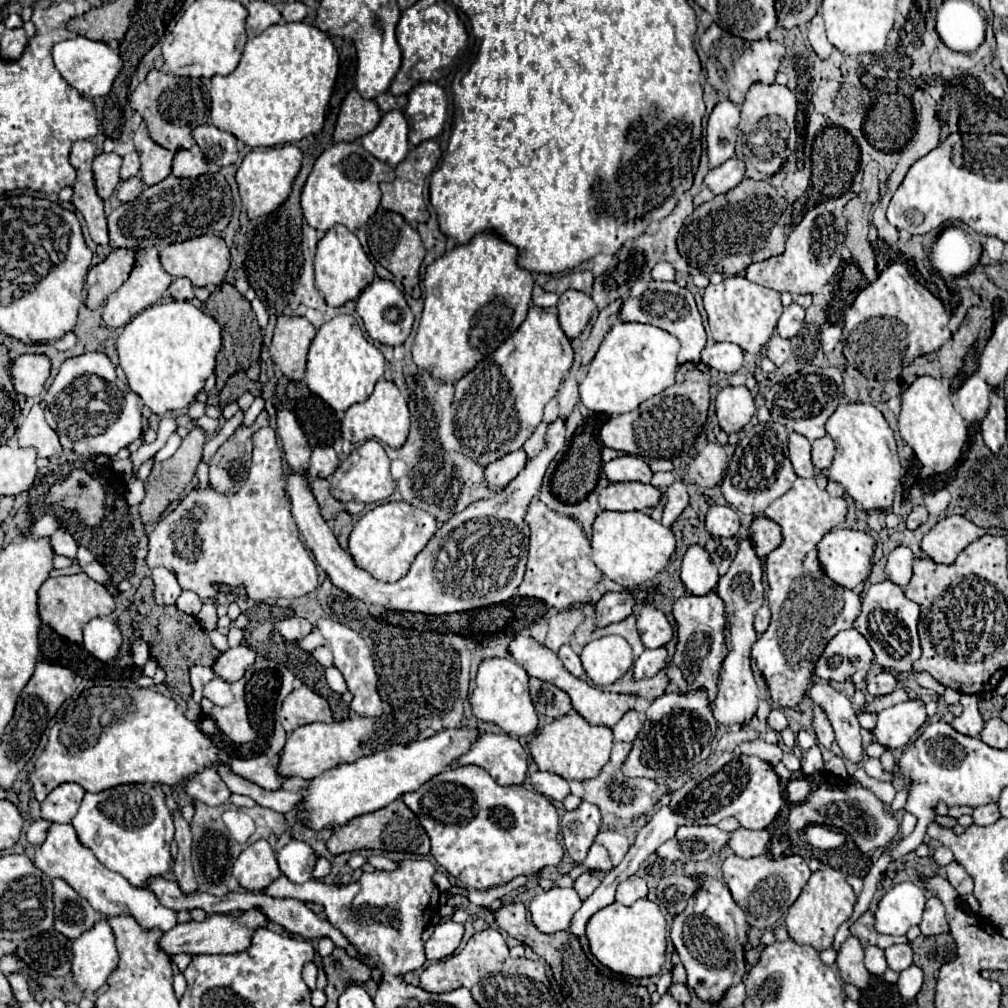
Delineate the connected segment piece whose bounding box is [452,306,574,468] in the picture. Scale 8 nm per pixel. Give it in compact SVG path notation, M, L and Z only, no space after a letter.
M532 306L522 326L472 372L456 382L454 432L464 456L488 466L520 450L542 422L542 412L568 374L574 360L570 340L558 324L554 308Z

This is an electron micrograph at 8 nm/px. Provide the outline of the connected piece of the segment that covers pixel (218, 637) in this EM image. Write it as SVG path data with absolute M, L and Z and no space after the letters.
M206 630L206 634L208 634L208 638L212 640L212 644L214 644L214 646L216 646L220 652L228 650L226 636L224 636L224 632L222 632L222 630Z

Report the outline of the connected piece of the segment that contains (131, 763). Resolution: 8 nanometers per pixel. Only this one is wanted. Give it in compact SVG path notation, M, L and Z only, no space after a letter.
M94 686L84 690L78 700L66 706L62 720L54 724L48 736L44 752L38 756L34 770L30 774L30 784L34 788L36 800L42 802L58 784L76 782L88 792L102 792L120 784L134 782L154 782L174 786L188 780L200 772L200 768L220 764L218 748L212 740L198 728L196 722L188 720L176 700L164 696L152 688L112 688Z

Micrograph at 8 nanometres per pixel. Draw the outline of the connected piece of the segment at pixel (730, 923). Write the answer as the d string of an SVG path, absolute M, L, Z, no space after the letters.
M698 878L700 888L688 900L684 912L674 916L670 930L672 942L688 972L686 984L696 992L702 1002L716 1002L724 992L740 984L746 976L744 944L748 940L748 922L740 906L734 902L730 890L716 878Z

